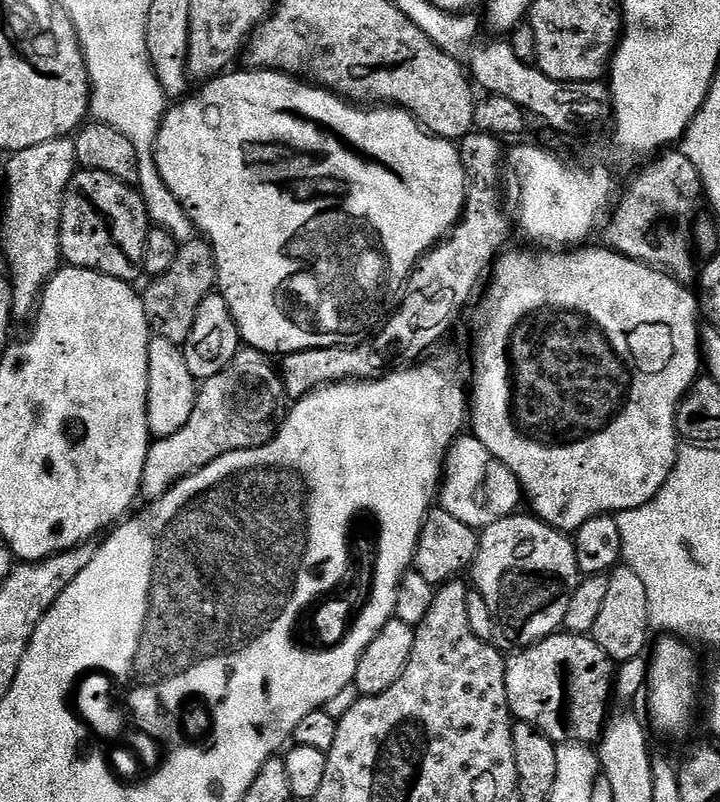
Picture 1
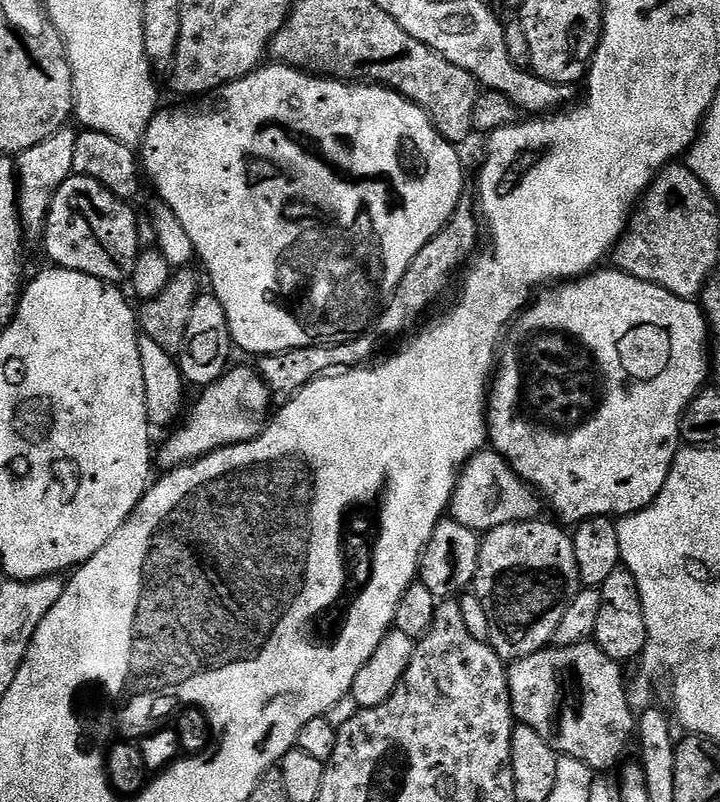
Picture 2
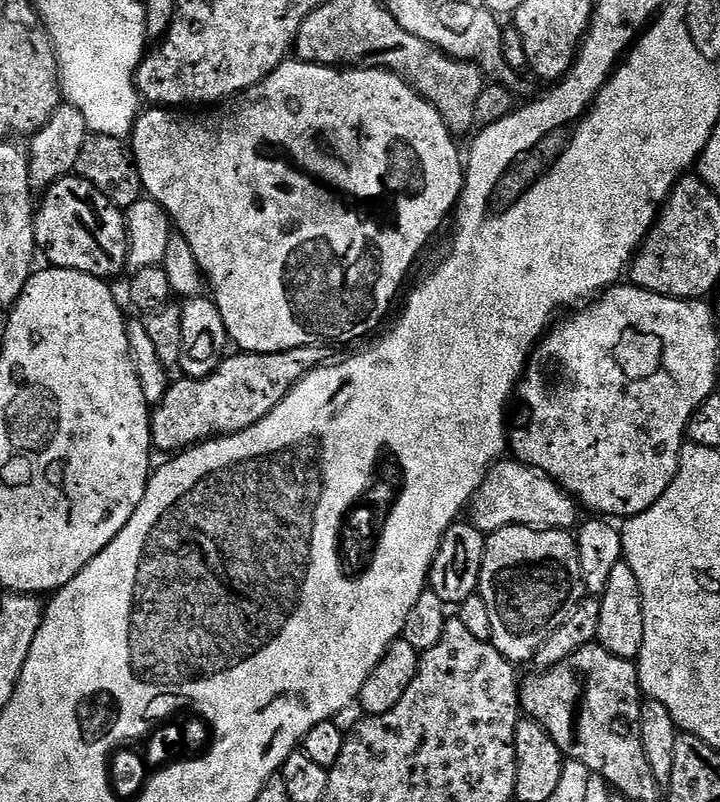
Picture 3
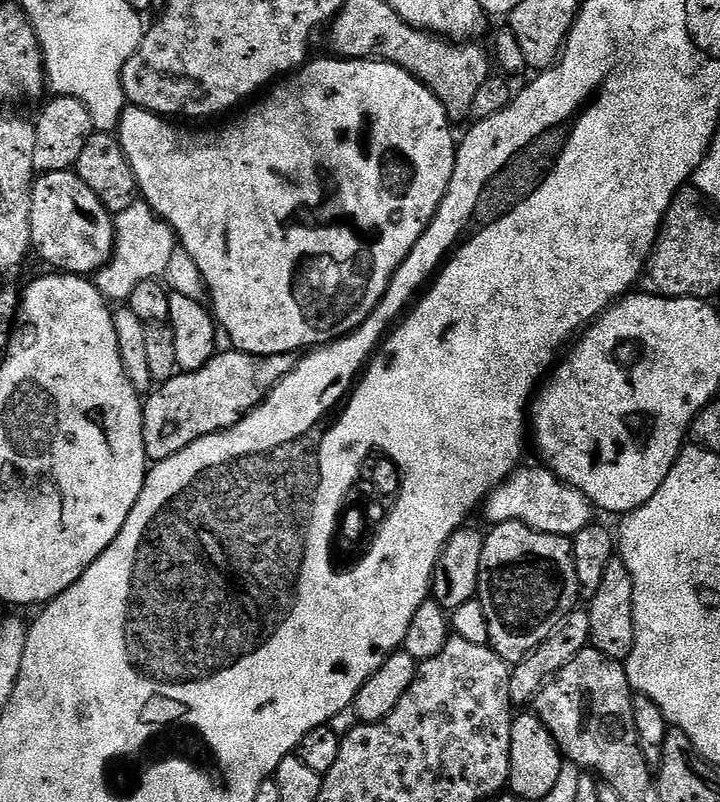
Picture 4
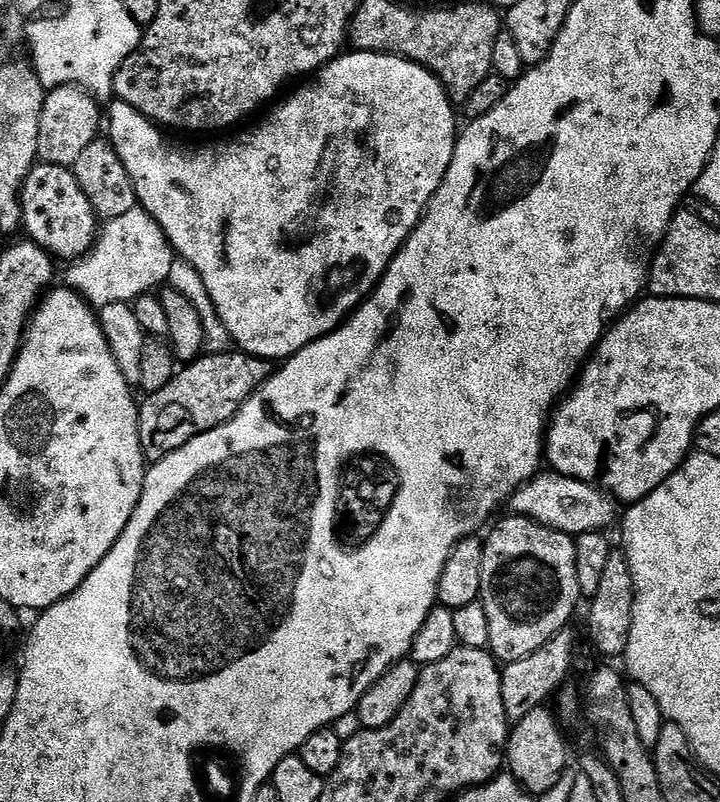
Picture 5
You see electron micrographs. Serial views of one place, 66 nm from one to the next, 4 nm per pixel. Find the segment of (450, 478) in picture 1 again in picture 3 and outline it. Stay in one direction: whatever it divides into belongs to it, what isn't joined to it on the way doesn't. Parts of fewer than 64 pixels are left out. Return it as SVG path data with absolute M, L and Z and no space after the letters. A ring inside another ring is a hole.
M501 458L489 468L480 488L470 501L470 522L479 532L491 534L506 526L521 524L534 530L558 530L566 532L575 529L578 524L576 520L577 501L565 492L560 485L556 484L544 472L538 472L529 464L521 464L515 458Z

